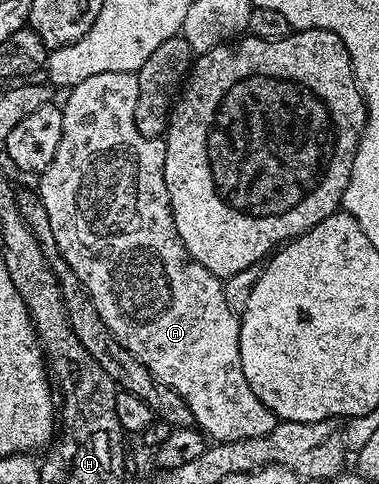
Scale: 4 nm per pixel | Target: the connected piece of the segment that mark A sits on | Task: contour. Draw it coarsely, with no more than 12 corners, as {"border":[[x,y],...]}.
{"border":[[139,76],[70,87],[38,175],[101,320],[215,442],[277,419],[175,227]]}

